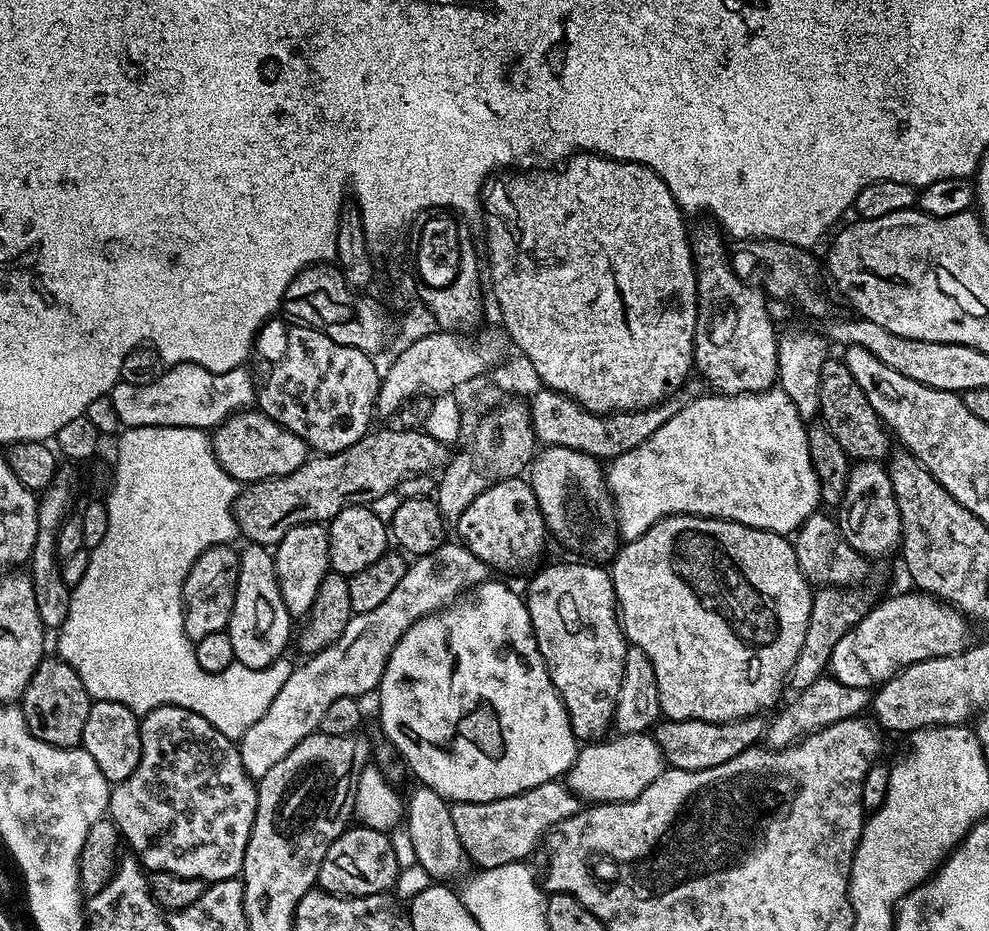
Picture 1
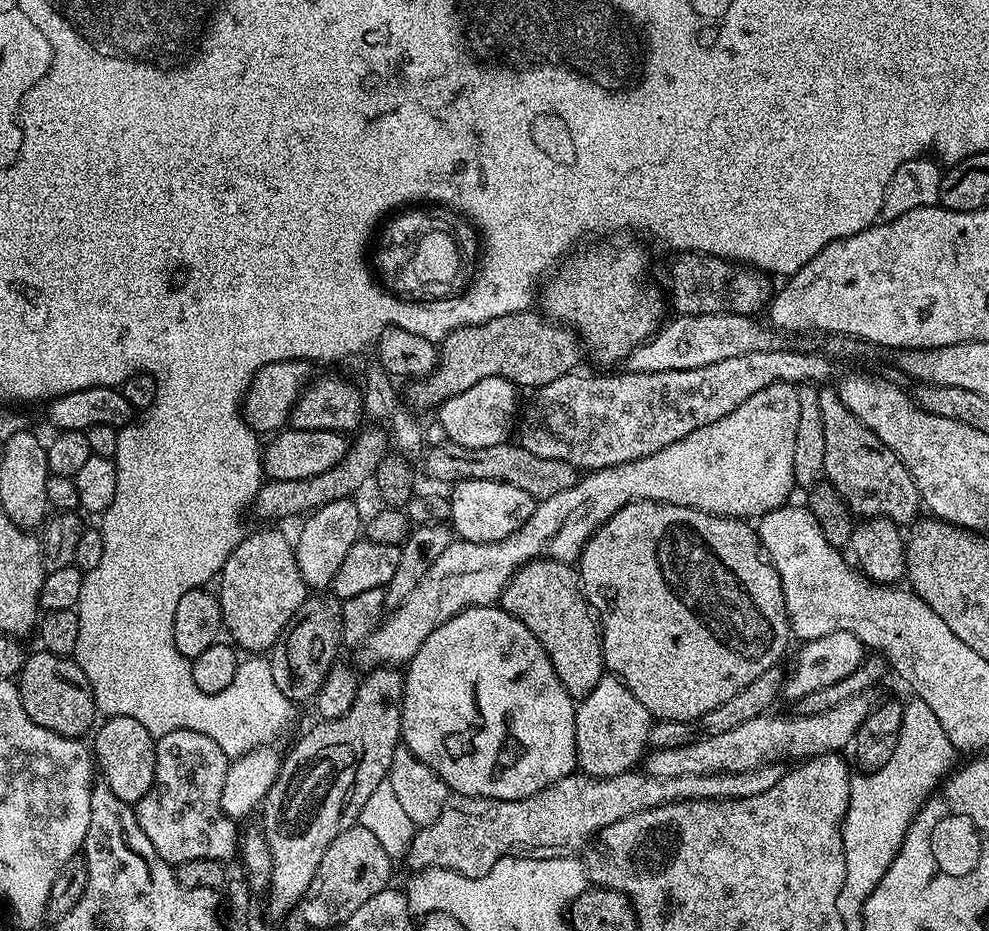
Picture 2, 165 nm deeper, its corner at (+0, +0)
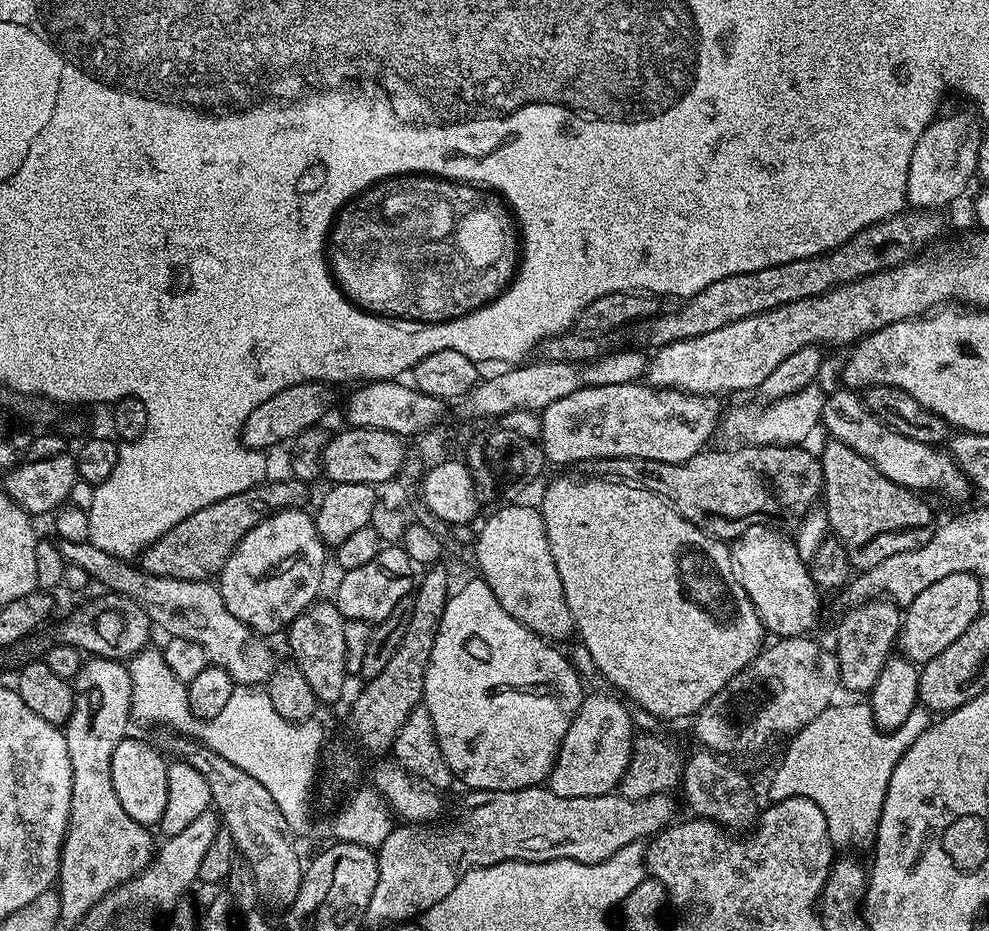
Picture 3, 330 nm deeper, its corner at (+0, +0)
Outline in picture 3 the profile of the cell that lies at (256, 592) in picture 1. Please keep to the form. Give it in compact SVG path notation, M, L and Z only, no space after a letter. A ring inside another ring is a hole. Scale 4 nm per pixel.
M287 508L285 512L275 512L266 518L250 534L238 542L234 554L220 571L218 587L222 594L222 602L226 602L226 610L238 618L238 622L246 622L254 631L261 634L268 632L283 633L294 618L298 618L321 595L320 579L324 576L324 551L326 545L320 539L315 519L308 516L300 508Z

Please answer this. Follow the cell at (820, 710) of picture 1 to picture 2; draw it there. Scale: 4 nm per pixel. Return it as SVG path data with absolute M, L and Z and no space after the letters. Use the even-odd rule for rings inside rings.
M777 762L763 764L749 772L715 772L709 776L682 778L654 778L640 770L603 778L573 774L521 800L491 800L481 796L452 794L446 806L442 806L442 814L438 814L432 824L423 825L415 833L406 856L417 864L417 869L449 868L463 876L486 874L494 862L507 856L571 856L579 853L579 848L587 849L590 841L599 837L603 828L622 818L630 818L630 814L679 800L752 798L754 794L766 794L770 786L778 786L785 771L785 765Z

